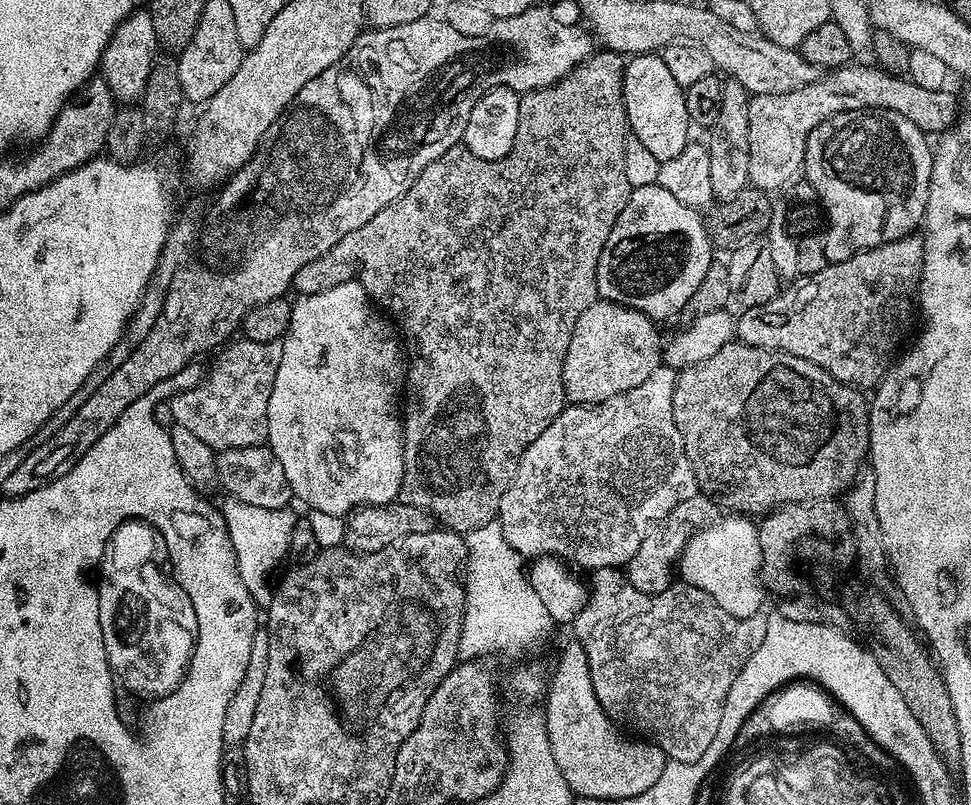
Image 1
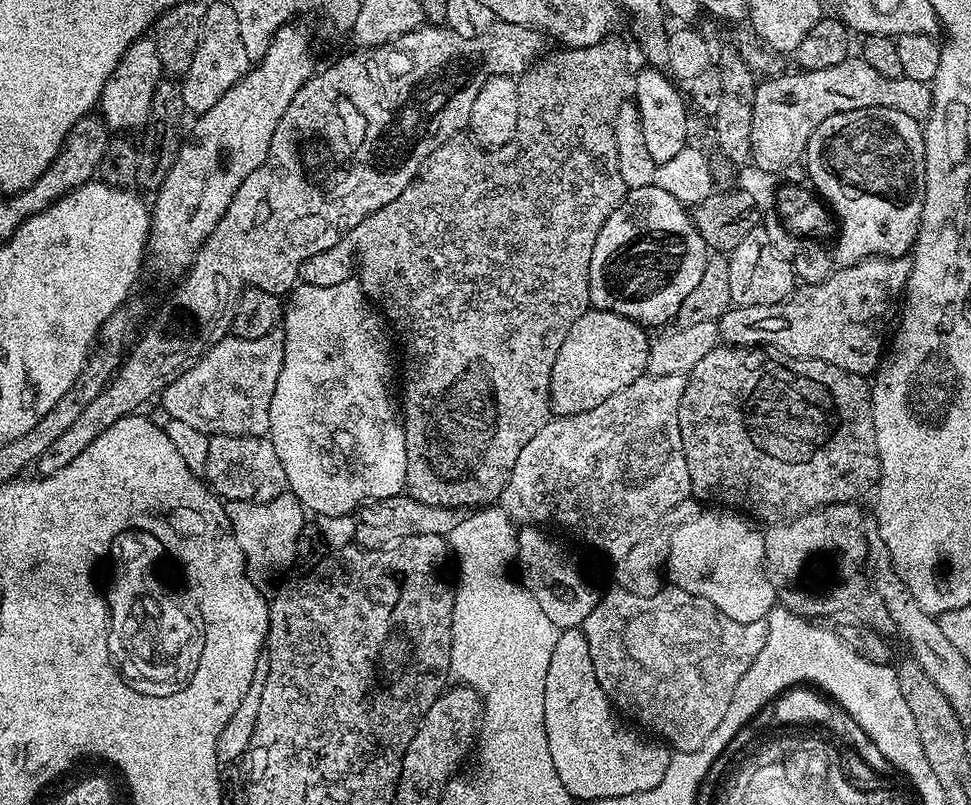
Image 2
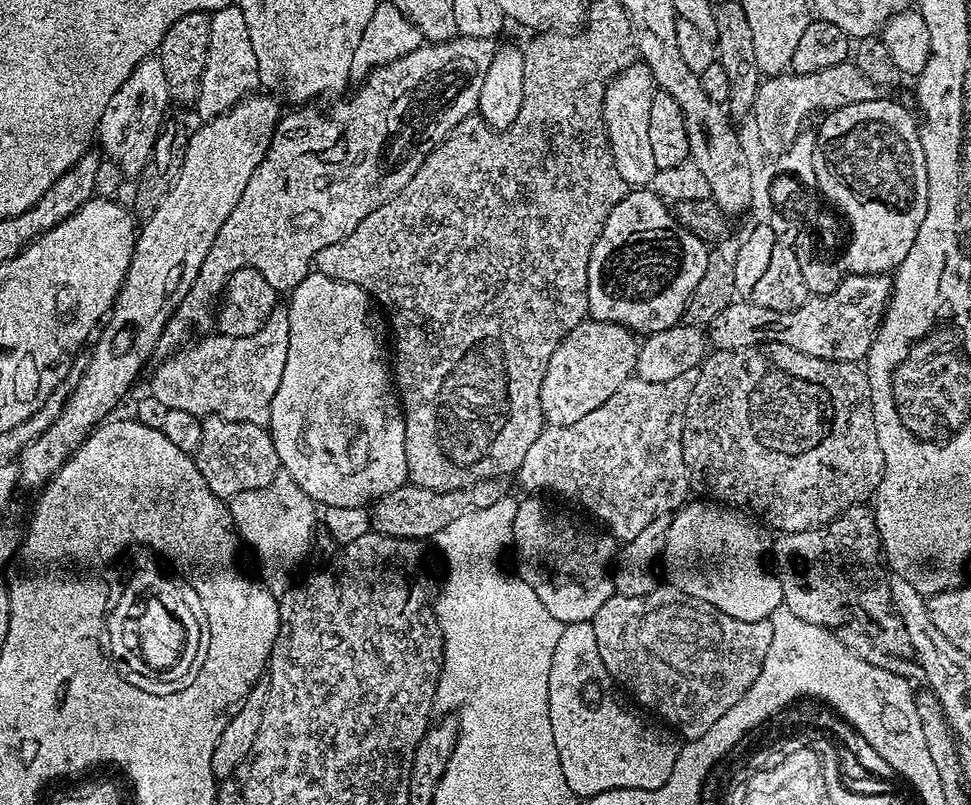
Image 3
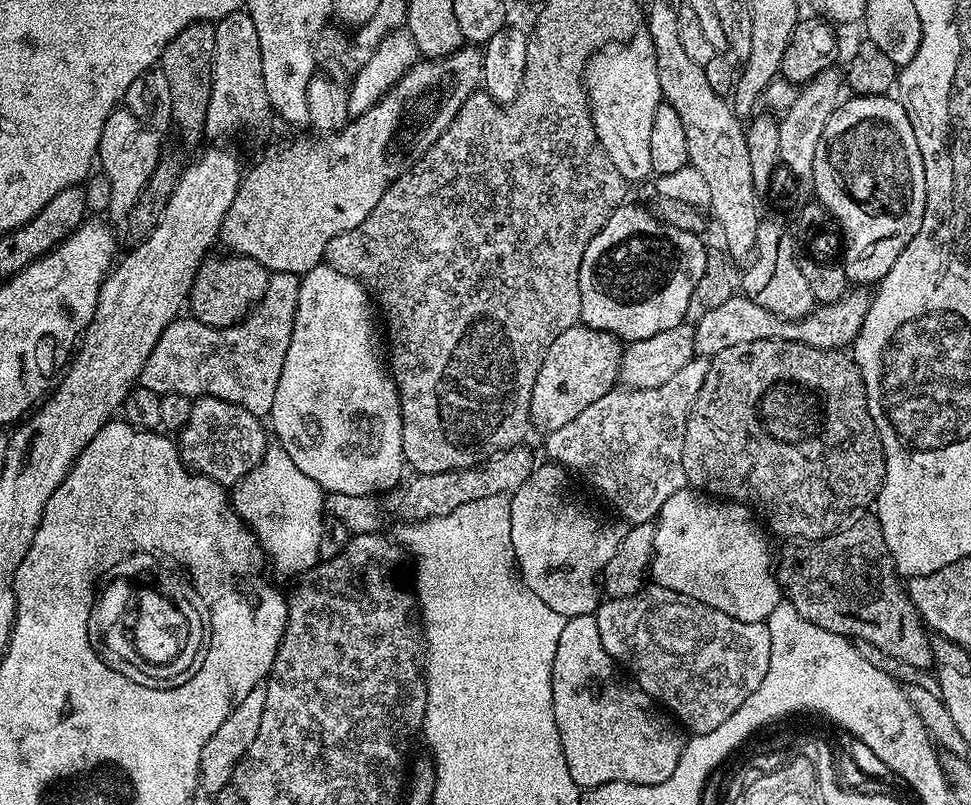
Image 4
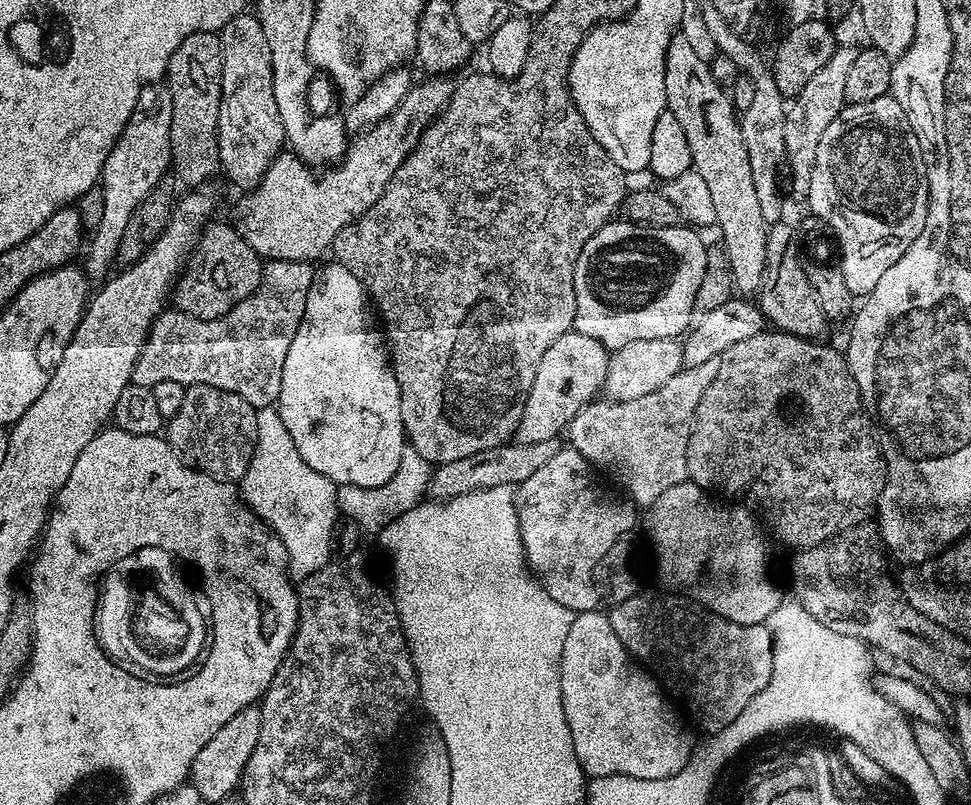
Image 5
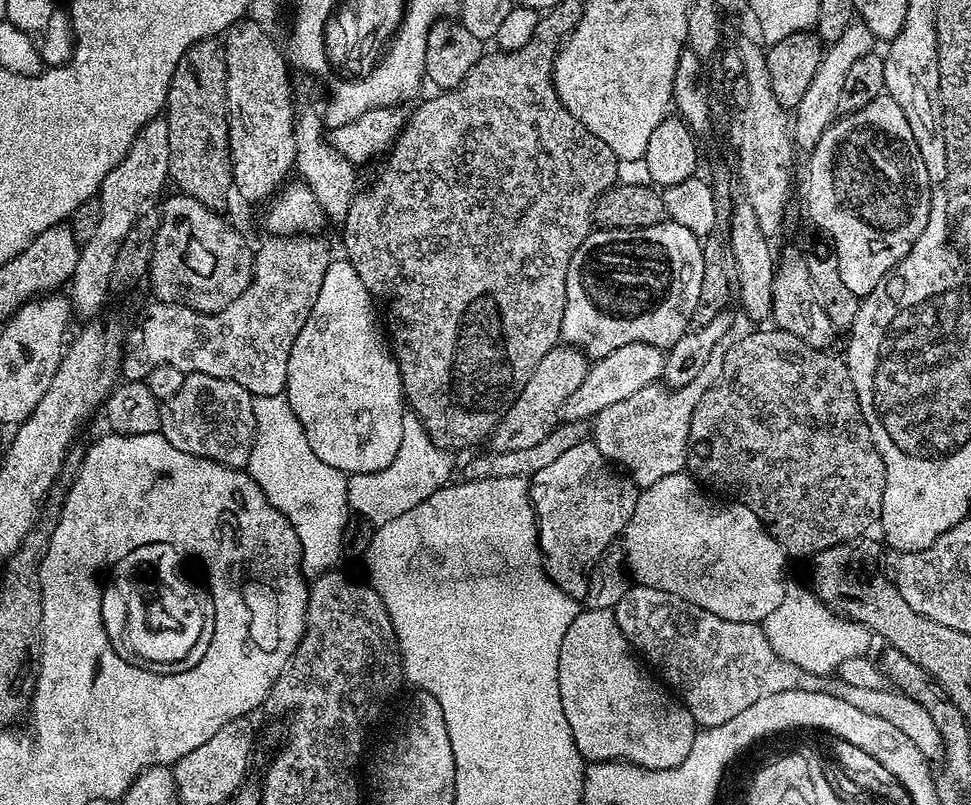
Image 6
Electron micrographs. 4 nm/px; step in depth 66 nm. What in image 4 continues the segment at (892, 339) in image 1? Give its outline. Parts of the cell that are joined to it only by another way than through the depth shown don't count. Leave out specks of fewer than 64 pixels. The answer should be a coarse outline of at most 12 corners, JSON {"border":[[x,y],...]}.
{"border":[[873,293],[783,320],[737,294],[692,328],[695,355],[793,340],[831,352],[858,338]]}

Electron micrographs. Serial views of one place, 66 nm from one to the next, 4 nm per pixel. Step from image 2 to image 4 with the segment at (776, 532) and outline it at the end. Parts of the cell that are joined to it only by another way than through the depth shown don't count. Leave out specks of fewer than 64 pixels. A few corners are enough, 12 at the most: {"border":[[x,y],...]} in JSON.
{"border":[[875,515],[788,542],[786,600],[814,626],[933,667]]}

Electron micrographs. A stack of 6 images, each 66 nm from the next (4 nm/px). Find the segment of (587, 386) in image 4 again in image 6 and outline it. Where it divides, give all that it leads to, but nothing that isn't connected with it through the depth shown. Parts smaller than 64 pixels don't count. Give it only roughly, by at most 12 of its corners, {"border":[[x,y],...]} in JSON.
{"border":[[557,346],[490,437],[494,452],[526,450],[561,423],[589,357]]}

